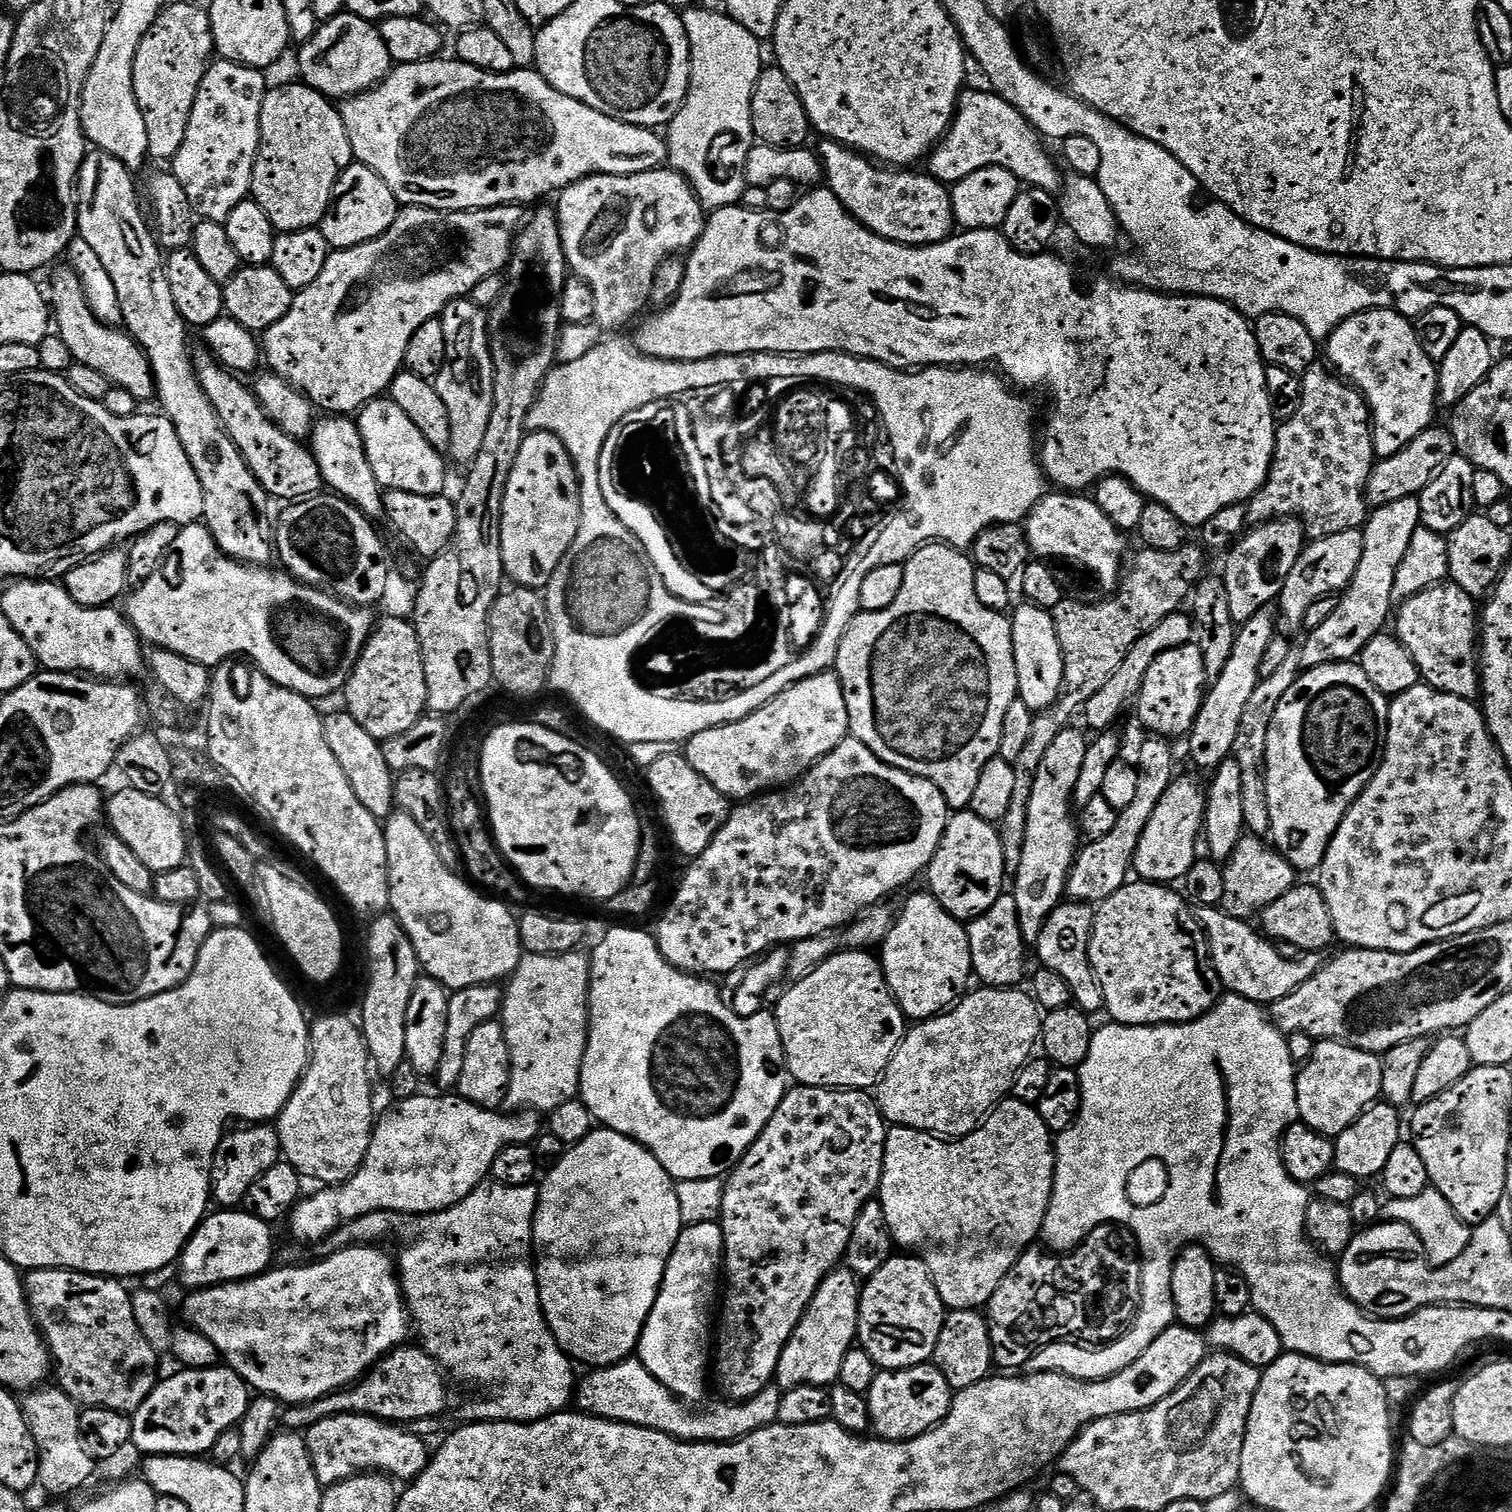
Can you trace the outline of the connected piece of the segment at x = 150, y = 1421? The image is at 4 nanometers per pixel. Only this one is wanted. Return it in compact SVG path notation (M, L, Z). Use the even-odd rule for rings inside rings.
M217 1366L214 1368L184 1368L173 1376L168 1376L159 1381L152 1389L151 1394L138 1406L138 1410L131 1413L132 1418L132 1444L138 1451L149 1456L191 1456L199 1457L208 1454L212 1447L220 1440L223 1432L228 1432L237 1427L244 1419L250 1389L244 1379L233 1368Z

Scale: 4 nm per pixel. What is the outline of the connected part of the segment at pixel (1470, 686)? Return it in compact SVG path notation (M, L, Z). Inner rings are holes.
M1445 582L1414 594L1414 598L1399 605L1394 616L1394 635L1406 650L1410 650L1410 658L1414 658L1414 666L1418 666L1421 681L1434 690L1473 702L1482 696L1476 604L1477 601L1466 594L1466 590Z

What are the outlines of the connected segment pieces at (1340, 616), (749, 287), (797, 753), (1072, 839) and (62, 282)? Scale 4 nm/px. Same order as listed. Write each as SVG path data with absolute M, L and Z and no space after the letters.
M1415 496L1384 504L1369 515L1368 522L1362 529L1362 562L1358 562L1358 570L1350 587L1339 597L1334 614L1330 614L1322 626L1311 629L1304 645L1298 648L1301 669L1355 661L1366 642L1385 631L1384 623L1387 620L1389 623L1394 612L1394 573L1398 570L1398 562L1402 562L1406 555L1406 546L1410 546L1410 538L1418 527L1421 527L1420 501Z
M820 186L820 187L817 187L817 188L816 188L816 189L815 189L815 191L817 191L817 192L816 192L816 193L814 193L814 194L813 194L813 196L804 196L804 195L801 195L801 196L800 196L800 197L799 197L799 199L797 199L797 201L796 201L796 205L794 205L794 207L793 207L793 208L791 208L791 209L790 209L790 210L786 210L786 211L785 211L785 212L770 212L770 211L767 211L767 210L765 210L765 211L762 211L762 212L755 212L755 211L754 211L754 210L750 210L750 209L749 209L749 208L746 208L746 207L743 207L743 206L733 206L733 207L731 207L731 208L717 208L717 209L715 209L715 211L713 211L713 212L712 212L712 213L711 213L711 215L709 215L709 216L708 216L708 217L707 217L707 220L706 220L706 223L705 223L705 226L704 226L704 233L702 233L702 234L701 234L701 236L699 236L699 237L698 237L698 238L697 238L697 239L696 239L696 245L695 245L695 246L694 246L694 247L693 247L693 248L691 248L691 249L690 249L690 251L689 251L689 252L688 252L688 253L687 253L687 256L686 256L686 263L685 263L685 266L684 266L684 281L683 281L683 282L682 282L682 286L681 286L681 287L680 287L680 289L679 289L679 290L678 290L678 294L677 294L677 295L676 295L676 297L675 297L675 298L673 298L673 300L672 300L672 301L671 301L671 302L670 302L670 303L669 303L669 304L668 304L668 305L667 305L667 306L664 306L664 307L661 307L661 308L660 308L660 309L659 309L659 311L660 311L660 313L658 313L658 314L657 314L657 316L652 316L652 317L650 317L650 318L649 318L649 320L648 320L648 321L646 321L646 322L645 322L645 324L644 324L644 325L642 325L642 326L641 326L641 328L640 328L640 329L638 329L638 330L637 330L637 332L636 332L636 341L634 341L634 347L635 347L635 349L636 349L636 351L638 351L638 352L640 352L640 353L641 353L641 354L642 354L642 355L643 355L643 356L652 356L652 357L653 357L653 358L655 358L655 359L656 359L656 360L705 360L705 359L706 359L706 358L714 358L714 357L715 357L715 356L747 356L747 355L749 355L749 354L751 354L751 353L753 353L753 352L778 352L778 353L781 353L781 354L811 354L811 353L813 353L813 352L843 352L843 353L845 353L845 354L847 354L847 355L850 355L850 356L858 356L858 357L861 357L861 358L867 358L867 359L870 359L870 360L876 360L876 361L877 361L877 362L878 362L878 363L880 363L880 364L887 364L887 365L888 365L888 367L889 367L889 368L898 368L898 369L901 369L901 370L923 370L923 369L925 369L925 368L927 368L927 367L929 367L929 366L992 366L992 365L988 365L988 364L1000 364L1000 368L1001 368L1001 370L1002 370L1002 371L1004 371L1004 372L1005 372L1005 374L1004 374L1004 373L1003 373L1003 375L1004 375L1004 376L1005 376L1005 377L1007 377L1007 379L1008 379L1008 380L1009 380L1009 381L1011 381L1011 383L1012 383L1012 384L1013 384L1013 385L1016 385L1016 384L1021 384L1021 386L1022 386L1022 387L1024 387L1024 388L1028 388L1028 387L1030 387L1030 386L1031 386L1031 384L1032 384L1032 376L1041 376L1041 378L1042 378L1042 379L1044 379L1044 380L1048 380L1048 384L1049 384L1049 386L1050 386L1050 387L1052 387L1052 392L1053 392L1053 394L1054 394L1054 395L1056 395L1056 409L1054 409L1054 410L1053 410L1053 412L1052 412L1052 417L1050 417L1050 418L1049 418L1049 420L1048 420L1048 429L1046 429L1046 430L1045 430L1045 432L1044 432L1044 449L1042 449L1042 450L1041 450L1041 452L1040 452L1040 449L1039 449L1039 452L1038 452L1038 459L1039 459L1039 462L1040 462L1040 467L1041 467L1041 468L1043 468L1043 469L1044 469L1044 475L1045 475L1045 477L1047 477L1047 479L1048 479L1048 480L1049 480L1049 481L1051 481L1051 483L1052 483L1052 480L1053 480L1053 482L1054 482L1054 483L1056 483L1056 484L1057 484L1057 486L1058 486L1058 487L1060 487L1060 488L1057 488L1057 489L1060 489L1060 490L1067 490L1067 491L1068 491L1068 492L1069 492L1069 493L1072 493L1072 494L1080 494L1080 493L1083 493L1083 492L1084 492L1084 491L1085 491L1085 490L1088 490L1088 489L1091 489L1091 488L1092 488L1092 487L1093 487L1093 485L1095 485L1095 483L1096 483L1096 481L1098 481L1098 480L1102 480L1102 479L1104 479L1104 477L1105 477L1105 475L1106 475L1106 474L1115 474L1115 475L1118 475L1118 476L1125 476L1125 477L1126 477L1126 479L1127 479L1127 480L1129 480L1129 482L1130 482L1130 483L1132 483L1132 485L1133 485L1133 486L1135 486L1135 487L1136 487L1136 489L1137 489L1137 490L1138 490L1138 491L1139 491L1139 492L1143 492L1143 493L1144 493L1144 495L1145 495L1145 497L1147 497L1147 499L1148 499L1148 500L1149 500L1149 501L1152 501L1152 502L1155 502L1155 503L1158 503L1158 504L1161 504L1161 505L1162 505L1162 506L1166 506L1166 510L1174 510L1174 514L1178 514L1178 518L1179 518L1179 519L1180 519L1180 520L1181 520L1181 521L1182 521L1182 523L1183 523L1183 524L1187 524L1187 525L1189 525L1189 526L1202 526L1202 525L1204 525L1204 523L1205 523L1205 522L1207 522L1207 521L1208 521L1208 520L1209 520L1209 519L1210 519L1210 518L1214 518L1214 514L1218 514L1218 510L1226 510L1226 506L1234 506L1234 505L1235 505L1235 504L1238 504L1238 503L1241 503L1241 502L1247 502L1247 501L1249 501L1249 500L1251 500L1251 498L1252 498L1252 495L1254 495L1254 493L1256 493L1256 491L1257 491L1257 490L1259 490L1259 489L1260 489L1260 487L1262 487L1262 485L1264 485L1264 483L1265 483L1265 482L1266 482L1266 478L1267 478L1267 477L1268 477L1268 471L1269 471L1269 470L1270 470L1270 466L1271 466L1271 465L1272 465L1272 455L1273 455L1273 454L1274 454L1274 446L1275 446L1275 445L1276 445L1276 430L1277 430L1277 427L1278 427L1278 421L1277 421L1277 419L1276 419L1276 417L1275 417L1275 416L1273 416L1273 414L1272 414L1272 399L1270 399L1270 398L1269 398L1269 397L1268 397L1268 387L1267 387L1267 386L1266 386L1266 374L1265 374L1265 373L1264 373L1264 369L1265 369L1265 367L1266 367L1266 365L1265 365L1265 363L1264 363L1264 359L1263 359L1263 358L1261 358L1261 357L1260 357L1260 351L1259 351L1259 350L1258 350L1258 342L1257 342L1257 341L1256 341L1256 334L1255 334L1255 331L1254 331L1254 328L1253 328L1253 325L1252 325L1252 324L1251 324L1251 323L1250 323L1250 320L1249 320L1249 317L1247 317L1247 316L1244 316L1244 315L1243 315L1243 314L1242 314L1242 313L1240 313L1240 311L1239 311L1239 310L1238 310L1238 309L1237 309L1237 308L1233 308L1233 307L1232 307L1232 305L1231 305L1231 304L1229 304L1229 303L1228 303L1228 301L1227 301L1227 300L1214 300L1214 299L1212 299L1212 297L1211 297L1211 296L1193 296L1193 295L1191 295L1191 294L1161 294L1161 293L1160 293L1160 292L1159 292L1159 291L1156 291L1156 290L1145 290L1145 289L1144 289L1144 288L1143 288L1143 287L1140 287L1140 286L1129 286L1129 285L1128 285L1128 284L1127 284L1127 283L1125 283L1125 284L1126 284L1126 285L1124 285L1124 284L1112 284L1112 280L1111 280L1111 278L1110 278L1110 277L1108 277L1108 276L1096 276L1096 277L1094 277L1094 278L1093 278L1093 280L1083 280L1083 278L1082 278L1082 277L1080 277L1080 276L1079 276L1079 274L1078 274L1078 273L1076 273L1076 272L1075 272L1075 270L1074 270L1074 269L1072 269L1072 268L1071 268L1071 266L1070 266L1070 265L1068 265L1068 264L1067 264L1067 262L1066 262L1066 261L1064 261L1064 260L1059 260L1059 258L1058 258L1058 257L1056 257L1056 256L1052 256L1052 255L1053 255L1053 254L1041 254L1041 255L1038 255L1038 256L1023 256L1023 254L1021 254L1021 252L1016 252L1016 251L1015 251L1015 250L1013 250L1013 248L1012 248L1012 247L1010 247L1010 245L1008 245L1008 241L1007 241L1007 240L1005 240L1005 239L1004 239L1004 237L1003 237L1003 235L1001 235L1001 233L1000 233L1000 232L999 232L999 231L996 231L996 230L989 230L989 229L986 229L986 228L977 228L977 229L975 229L975 230L964 230L964 231L961 231L961 232L960 232L960 233L959 233L959 234L960 234L960 235L961 235L961 236L959 236L959 234L953 234L953 235L951 235L951 236L949 236L949 237L948 237L948 239L946 239L946 240L943 240L943 241L942 241L942 242L938 242L938 243L937 243L937 244L925 244L925 245L923 245L923 246L913 246L913 245L911 245L911 244L896 244L896 243L894 243L894 242L893 242L893 240L887 240L887 239L886 239L886 238L882 238L882 237L881 237L881 236L878 236L878 235L876 235L876 233L875 233L875 232L873 232L873 231L872 231L872 229L870 229L870 228L865 228L865 227L864 227L864 225L863 225L863 224L861 224L861 223L860 223L860 221L858 221L858 220L855 220L855 219L854 219L854 217L853 217L853 216L851 216L851 215L850 215L850 214L849 214L849 213L848 213L848 211L846 211L846 210L845 210L845 209L844 209L844 205L843 205L843 204L840 204L840 203L839 203L839 202L838 202L838 198L837 198L837 197L836 197L836 195L835 195L835 194L834 194L834 193L832 193L832 192L829 192L829 191L828 191L828 189L827 189L827 187L824 187L824 186Z
M835 671L819 672L817 676L792 684L782 694L774 697L766 706L754 710L746 718L733 724L707 728L691 736L683 745L682 754L723 796L743 802L759 796L777 786L787 786L800 779L812 765L819 762L834 746L838 746L849 735L846 698L842 694L840 679Z
M1069 726L1054 738L1050 750L1046 750L1046 758L1042 758L1042 766L1038 770L1038 778L1034 778L1034 790L1030 794L1026 846L1022 846L1022 862L1014 873L1021 937L1028 946L1038 942L1044 921L1065 899L1068 874L1078 853L1078 824L1074 819L1072 791L1078 782L1078 774L1082 774L1089 741L1074 729Z
M66 270L52 284L50 308L54 313L54 328L70 348L73 361L98 370L111 385L130 390L137 402L152 400L156 394L156 379L152 376L152 367L146 358L144 349L128 335L127 331L116 326L100 323L88 307L84 288L79 277L72 270Z

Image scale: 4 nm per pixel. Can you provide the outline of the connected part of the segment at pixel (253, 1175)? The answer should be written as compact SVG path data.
M255 1122L248 1124L245 1128L233 1127L225 1131L224 1137L220 1139L218 1150L212 1159L212 1187L211 1195L214 1197L221 1209L232 1210L243 1205L248 1198L250 1186L270 1170L270 1166L281 1163L282 1153L280 1151L280 1136L275 1127L268 1122Z

